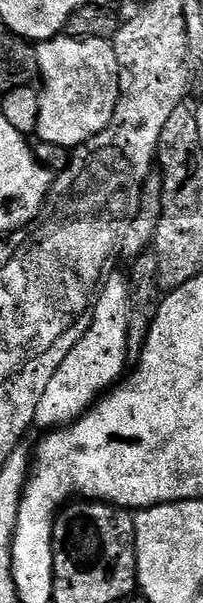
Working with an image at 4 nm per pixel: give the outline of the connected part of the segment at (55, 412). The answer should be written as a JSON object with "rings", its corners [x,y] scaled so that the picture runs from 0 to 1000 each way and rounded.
{"rings":[[[542,453],[517,463],[512,476],[483,493],[478,507],[458,512],[458,534],[429,551],[330,584],[330,597],[291,604],[291,617],[251,624],[232,650],[182,678],[187,708],[296,710],[379,698],[483,660],[542,643],[581,638],[621,619],[616,599],[635,594],[635,469],[611,453]]]}

